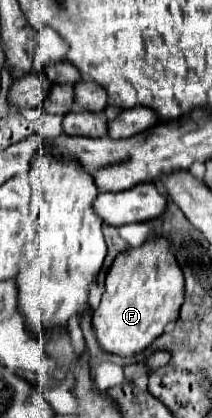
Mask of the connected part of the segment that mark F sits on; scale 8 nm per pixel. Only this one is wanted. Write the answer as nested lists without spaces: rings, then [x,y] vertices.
[[[147,240],[139,248],[129,248],[117,254],[107,278],[105,294],[93,314],[93,328],[103,350],[133,356],[165,332],[165,326],[179,316],[185,300],[185,278],[167,240]]]

